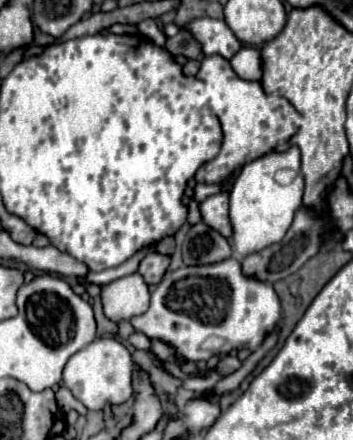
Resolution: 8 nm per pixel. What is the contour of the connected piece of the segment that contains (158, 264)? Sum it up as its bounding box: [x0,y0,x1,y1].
[139,252,171,284]

